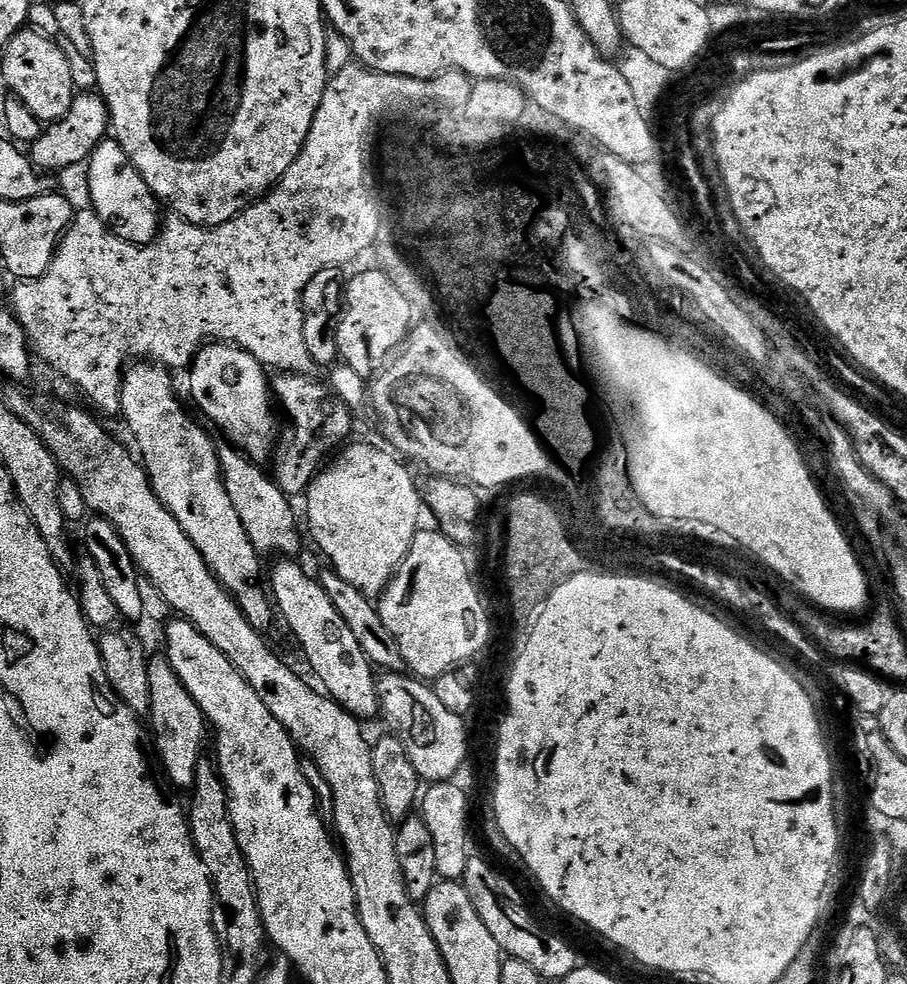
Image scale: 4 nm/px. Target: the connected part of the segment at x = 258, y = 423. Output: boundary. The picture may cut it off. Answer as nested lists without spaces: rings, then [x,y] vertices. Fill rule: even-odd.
[[[208,342],[197,352],[196,359],[192,361],[187,373],[192,400],[204,411],[205,418],[228,439],[225,441],[229,445],[235,446],[245,456],[257,462],[264,462],[276,440],[276,416],[272,413],[274,393],[270,387],[270,376],[264,372],[267,372],[265,365],[245,348],[231,342]]]

